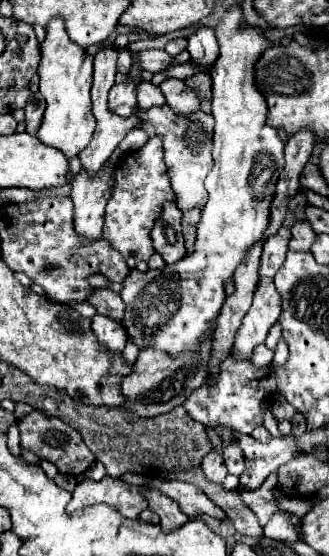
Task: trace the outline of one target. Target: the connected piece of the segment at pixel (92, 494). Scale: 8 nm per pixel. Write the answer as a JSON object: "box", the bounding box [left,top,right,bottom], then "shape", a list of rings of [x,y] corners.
{"box":[68,475,148,519],"shape":[[[106,475],[100,481],[84,479],[82,483],[78,483],[74,489],[74,497],[68,503],[68,513],[74,513],[76,509],[96,503],[106,503],[116,507],[120,515],[126,519],[136,519],[140,511],[148,507],[148,501],[140,493],[140,487],[128,485],[122,479],[112,479]]]}

